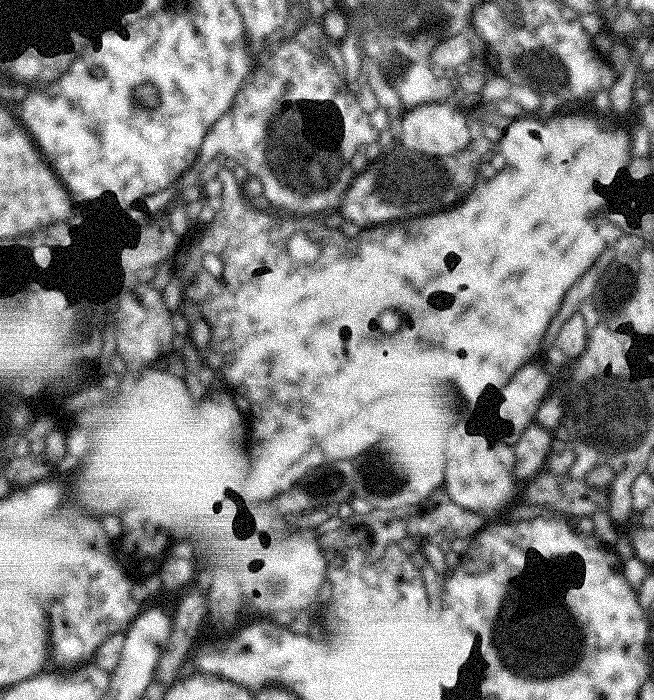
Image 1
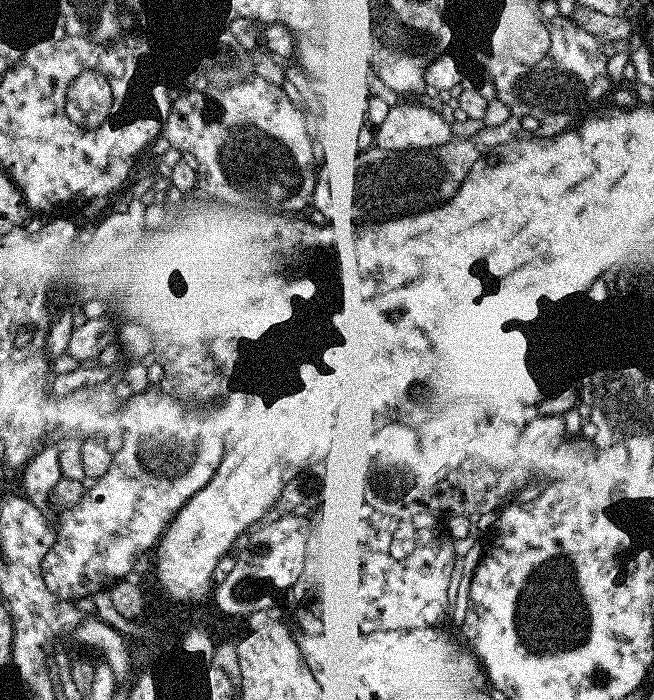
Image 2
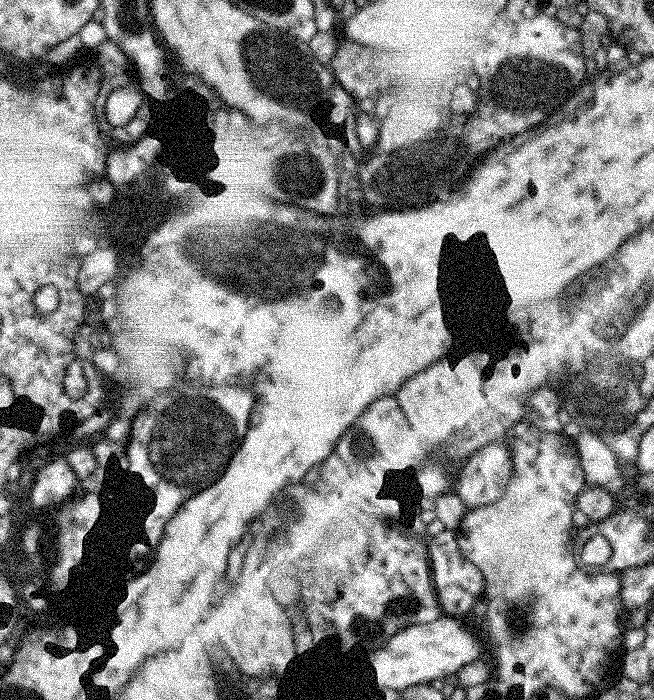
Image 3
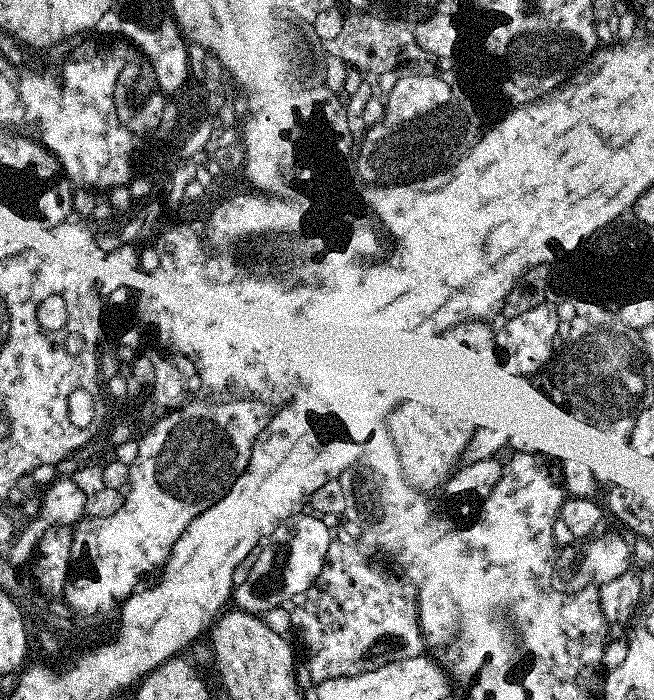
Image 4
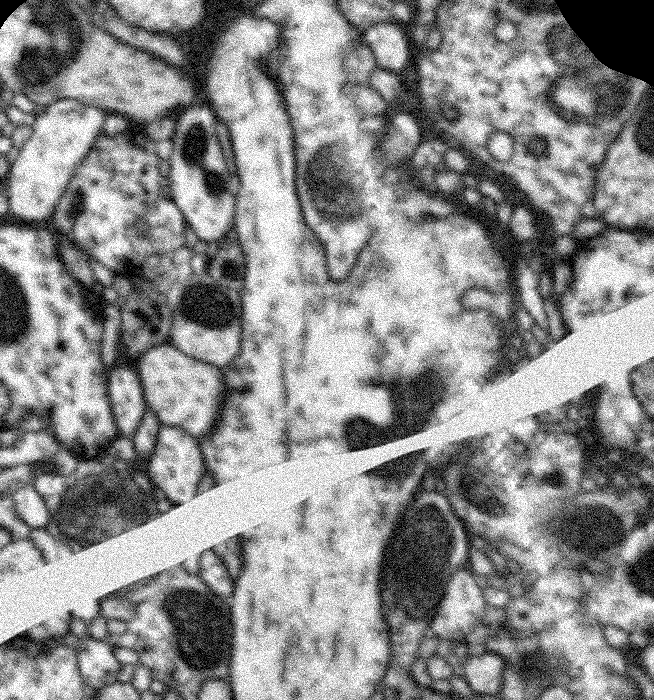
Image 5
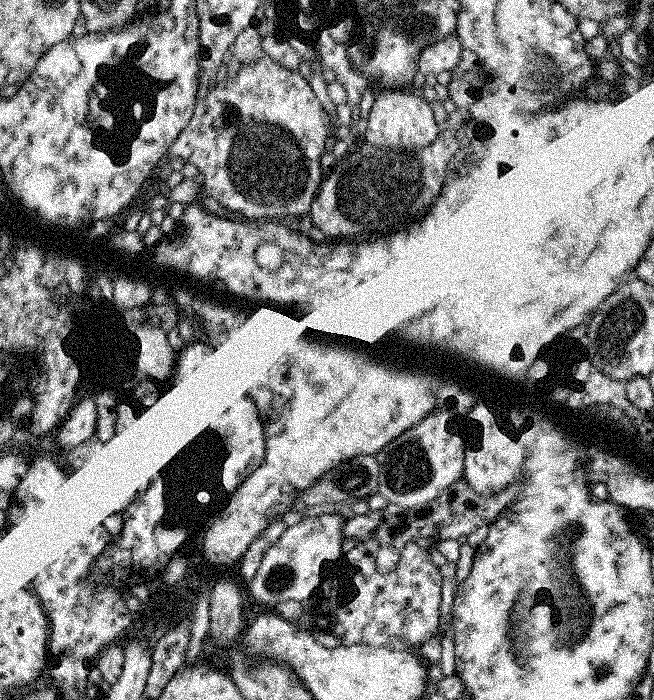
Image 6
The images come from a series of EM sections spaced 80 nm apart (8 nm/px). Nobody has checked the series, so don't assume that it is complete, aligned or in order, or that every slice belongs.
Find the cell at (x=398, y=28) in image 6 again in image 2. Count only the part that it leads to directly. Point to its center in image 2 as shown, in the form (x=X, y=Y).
(x=398, y=37)

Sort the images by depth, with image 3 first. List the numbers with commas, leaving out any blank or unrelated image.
3, 4, 5, 2, 6, 1

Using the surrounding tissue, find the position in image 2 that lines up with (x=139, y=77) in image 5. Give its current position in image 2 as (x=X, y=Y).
(x=261, y=645)

